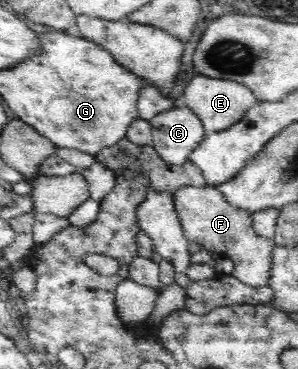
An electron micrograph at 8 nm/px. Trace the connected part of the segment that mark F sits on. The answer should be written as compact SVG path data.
M188 185L179 188L174 195L176 212L182 223L186 238L192 242L201 245L201 248L210 254L217 253L229 258L233 262L233 272L231 275L238 278L242 283L252 287L262 287L270 285L273 265L273 248L276 246L272 238L260 236L253 227L251 213L244 208L238 208L230 204L219 187L210 185L197 187Z

